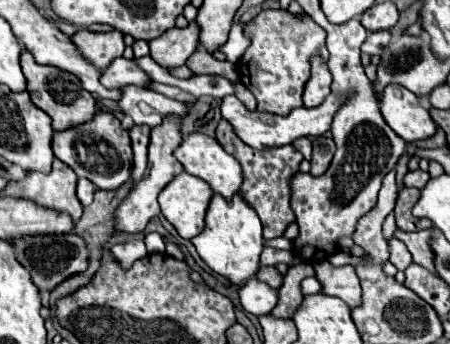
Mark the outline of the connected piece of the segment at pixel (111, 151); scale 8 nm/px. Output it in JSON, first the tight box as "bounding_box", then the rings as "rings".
{"bounding_box":[52,110,132,190],"rings":[[[98,110],[90,122],[54,132],[52,150],[58,160],[64,160],[76,172],[78,178],[88,178],[100,190],[114,190],[122,186],[132,172],[132,144],[128,130],[124,130],[120,120],[110,112]]]}

